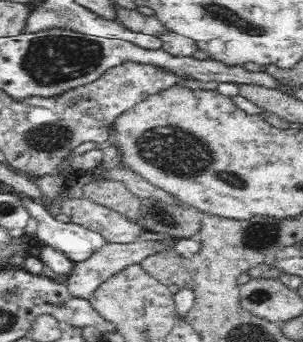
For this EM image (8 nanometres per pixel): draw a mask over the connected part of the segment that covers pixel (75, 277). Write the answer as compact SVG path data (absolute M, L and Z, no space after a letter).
M175 239L170 240L137 240L133 243L113 243L105 244L98 249L93 255L90 255L83 263L75 264L73 272L68 276L65 282L70 294L78 297L89 299L91 294L107 279L119 273L120 270L126 269L130 264L141 264L146 257L163 250L169 250L169 245L173 245Z

